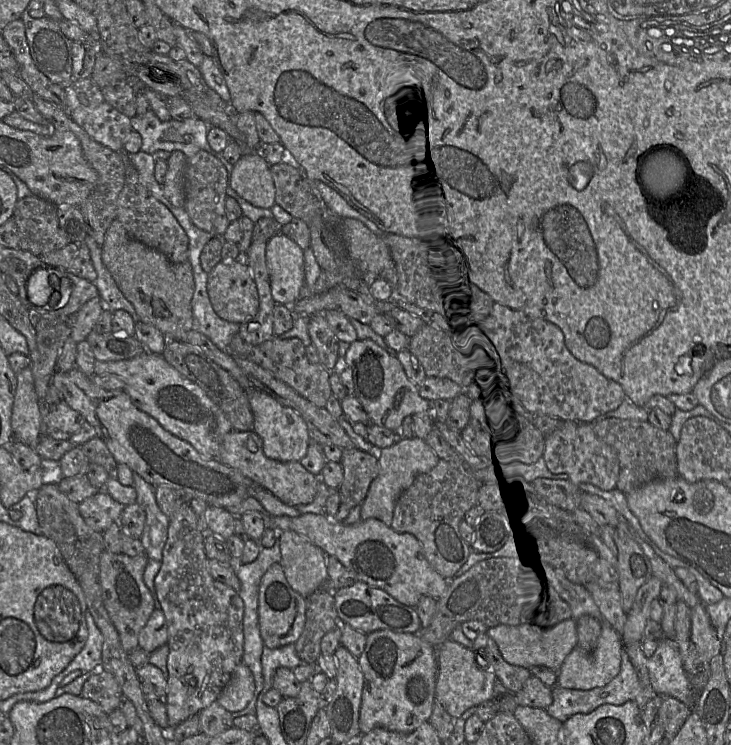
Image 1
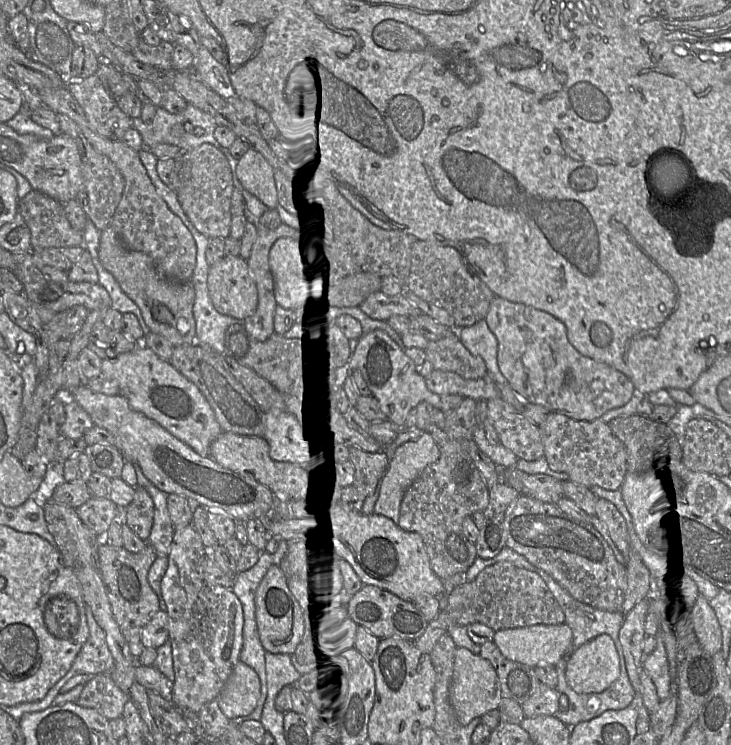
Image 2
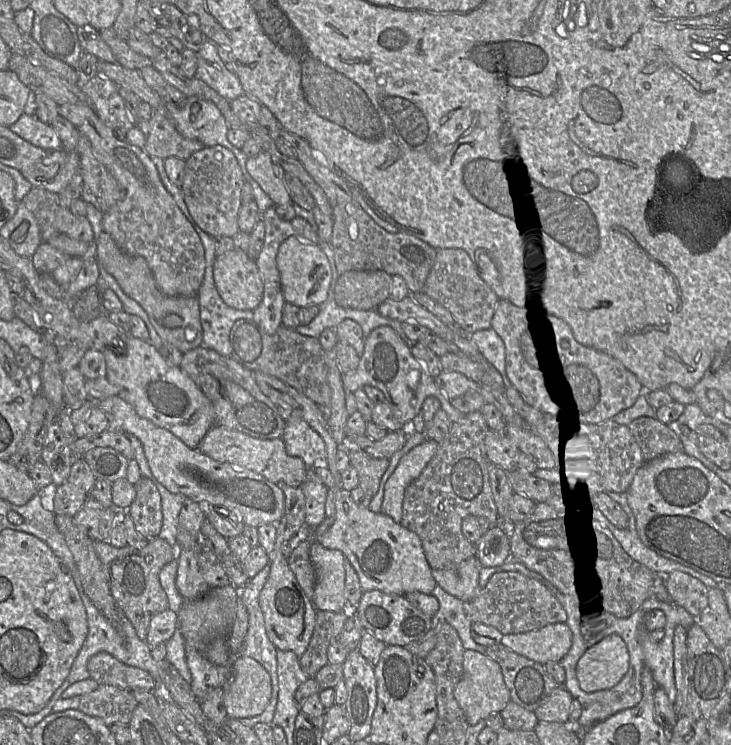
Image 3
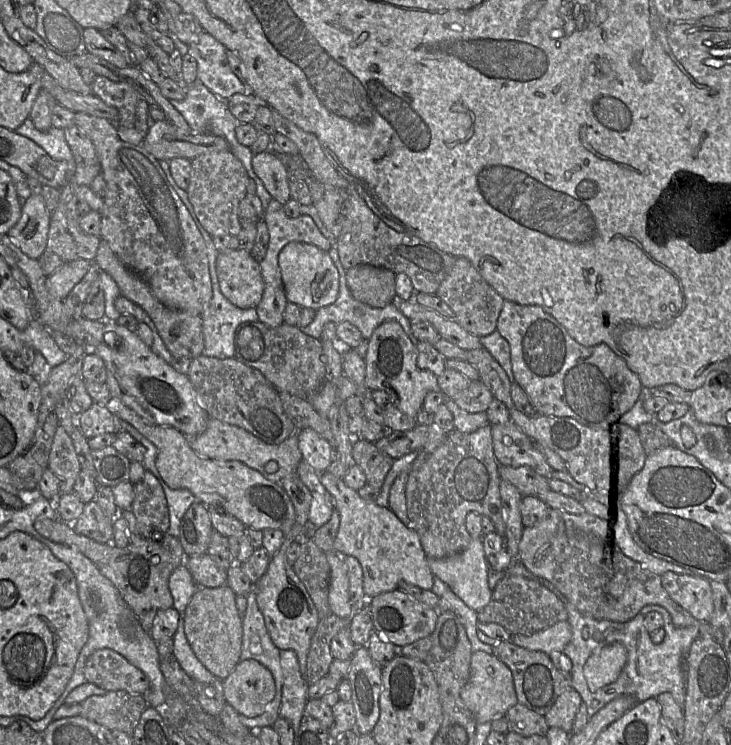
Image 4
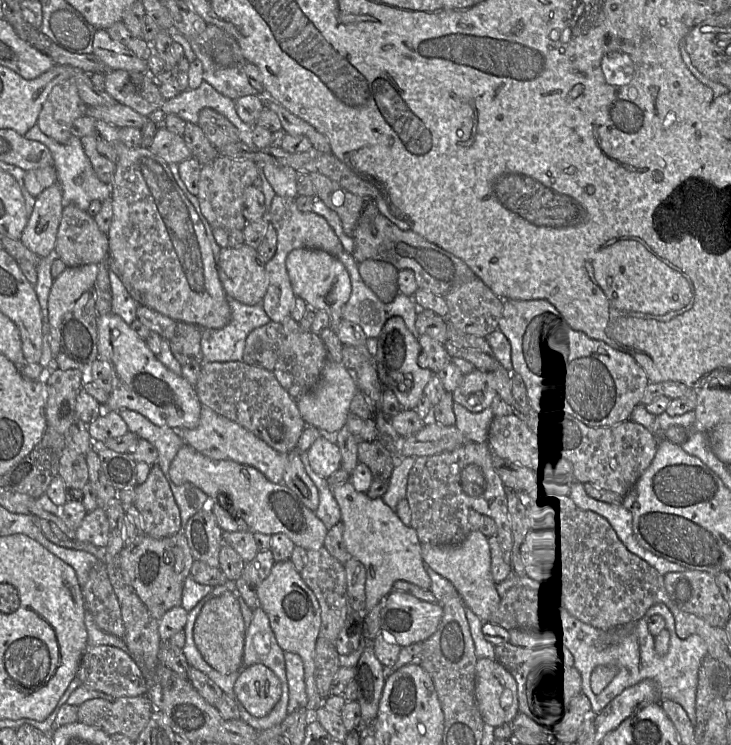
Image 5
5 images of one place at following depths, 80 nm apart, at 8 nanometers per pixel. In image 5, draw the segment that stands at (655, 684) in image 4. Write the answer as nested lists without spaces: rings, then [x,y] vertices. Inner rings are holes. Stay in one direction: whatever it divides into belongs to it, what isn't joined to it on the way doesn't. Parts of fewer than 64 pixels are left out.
[[[511,569],[511,574],[508,576],[508,578],[496,584],[496,590],[499,593],[499,595],[503,597],[506,594],[506,592],[514,586],[524,586],[539,592],[540,594],[548,598],[551,602],[553,602],[555,606],[558,608],[558,612],[559,612],[558,621],[553,625],[553,627],[551,628],[550,631],[548,631],[548,633],[553,633],[553,635],[556,638],[556,643],[562,646],[562,648],[565,649],[570,655],[572,660],[572,667],[580,673],[581,675],[580,693],[583,693],[590,700],[592,707],[592,711],[591,711],[592,716],[595,716],[598,713],[600,713],[615,697],[621,694],[625,689],[632,687],[643,680],[650,679],[655,682],[655,684],[659,689],[660,702],[665,699],[668,699],[679,704],[686,711],[691,722],[695,725],[695,721],[696,721],[695,703],[696,703],[696,690],[698,684],[698,671],[703,659],[708,655],[708,650],[704,640],[696,634],[691,635],[686,639],[681,639],[680,637],[677,636],[675,631],[674,616],[665,604],[658,603],[651,606],[646,611],[643,618],[638,620],[632,626],[629,626],[628,631],[624,634],[624,636],[618,643],[607,645],[601,642],[604,635],[606,634],[606,631],[597,629],[571,616],[567,611],[567,609],[565,608],[565,606],[563,605],[563,603],[556,597],[555,594],[553,594],[546,587],[538,584],[537,582],[534,582],[527,576],[523,576],[523,577],[516,576],[512,574],[512,569]],[[654,615],[660,615],[664,619],[665,628],[670,633],[669,650],[665,655],[659,655],[656,653],[654,649],[655,638],[650,634],[648,630],[647,619],[649,619]],[[601,665],[616,667],[617,674],[601,693],[594,694],[591,689],[590,678],[593,670],[597,666],[601,666]]]

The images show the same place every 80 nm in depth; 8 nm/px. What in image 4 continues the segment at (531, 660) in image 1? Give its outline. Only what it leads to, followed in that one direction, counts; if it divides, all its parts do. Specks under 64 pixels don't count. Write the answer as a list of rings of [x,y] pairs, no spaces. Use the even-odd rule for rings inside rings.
[[[564,620],[530,635],[513,635],[510,642],[528,650],[550,655],[552,652],[562,652],[571,636],[571,627],[568,621]]]

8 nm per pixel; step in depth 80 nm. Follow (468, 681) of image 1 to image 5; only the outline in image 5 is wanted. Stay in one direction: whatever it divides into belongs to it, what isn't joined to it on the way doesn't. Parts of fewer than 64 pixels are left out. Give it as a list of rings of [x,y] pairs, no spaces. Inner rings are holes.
[[[477,660],[475,699],[484,723],[493,727],[511,723],[519,713],[517,682],[496,660]]]

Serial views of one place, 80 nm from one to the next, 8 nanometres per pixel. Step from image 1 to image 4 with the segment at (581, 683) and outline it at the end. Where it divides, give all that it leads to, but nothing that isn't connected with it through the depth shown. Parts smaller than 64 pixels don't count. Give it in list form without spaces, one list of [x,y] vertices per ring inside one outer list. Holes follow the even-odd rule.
[[[613,643],[595,650],[586,661],[583,673],[589,690],[594,693],[614,683],[627,661],[627,650],[621,643]]]

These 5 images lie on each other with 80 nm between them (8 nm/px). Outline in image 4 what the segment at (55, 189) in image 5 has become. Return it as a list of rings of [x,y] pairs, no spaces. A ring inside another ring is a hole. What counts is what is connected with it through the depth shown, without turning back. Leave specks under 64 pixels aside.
[[[32,194],[22,202],[19,221],[9,230],[11,238],[21,251],[32,259],[38,259],[47,249],[51,213],[43,197]]]

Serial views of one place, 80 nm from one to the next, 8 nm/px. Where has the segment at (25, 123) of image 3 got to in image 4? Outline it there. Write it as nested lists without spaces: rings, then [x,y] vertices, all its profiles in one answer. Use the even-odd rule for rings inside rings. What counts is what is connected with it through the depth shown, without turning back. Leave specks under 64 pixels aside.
[[[29,117],[15,132],[34,141],[53,159],[67,161],[69,168],[66,174],[66,182],[71,178],[75,171],[75,161],[71,149],[65,139],[63,129],[51,127],[47,131],[40,131],[35,127]]]

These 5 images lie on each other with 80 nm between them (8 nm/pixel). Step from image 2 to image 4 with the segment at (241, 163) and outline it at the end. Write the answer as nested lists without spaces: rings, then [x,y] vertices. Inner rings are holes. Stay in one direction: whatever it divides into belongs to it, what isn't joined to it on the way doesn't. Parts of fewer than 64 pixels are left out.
[[[272,151],[254,154],[252,167],[271,197],[281,204],[287,203],[290,199],[288,169],[281,157]]]

